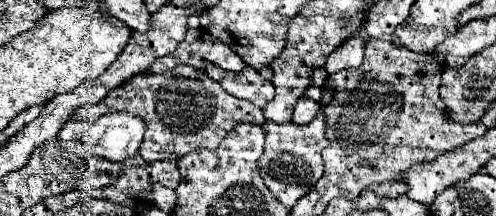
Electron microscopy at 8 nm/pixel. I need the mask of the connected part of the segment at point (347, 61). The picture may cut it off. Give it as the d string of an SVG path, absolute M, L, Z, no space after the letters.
M351 38L345 46L339 46L333 54L329 54L325 70L327 74L335 74L345 68L359 68L363 62L363 42L361 38Z

